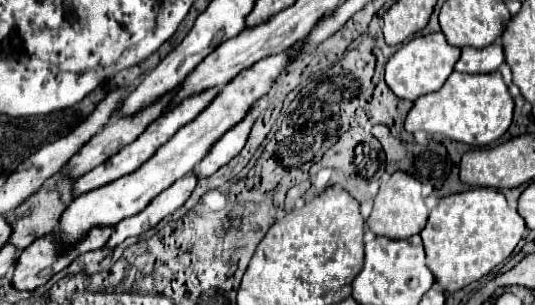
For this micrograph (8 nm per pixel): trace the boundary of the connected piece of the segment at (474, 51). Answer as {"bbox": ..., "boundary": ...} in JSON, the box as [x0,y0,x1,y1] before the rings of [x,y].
{"bbox":[454,42,504,74],"boundary":[[[494,42],[482,50],[478,48],[462,48],[462,56],[456,62],[454,70],[456,72],[468,72],[468,74],[478,74],[478,72],[494,72],[498,66],[504,62],[504,50],[500,42]]]}

